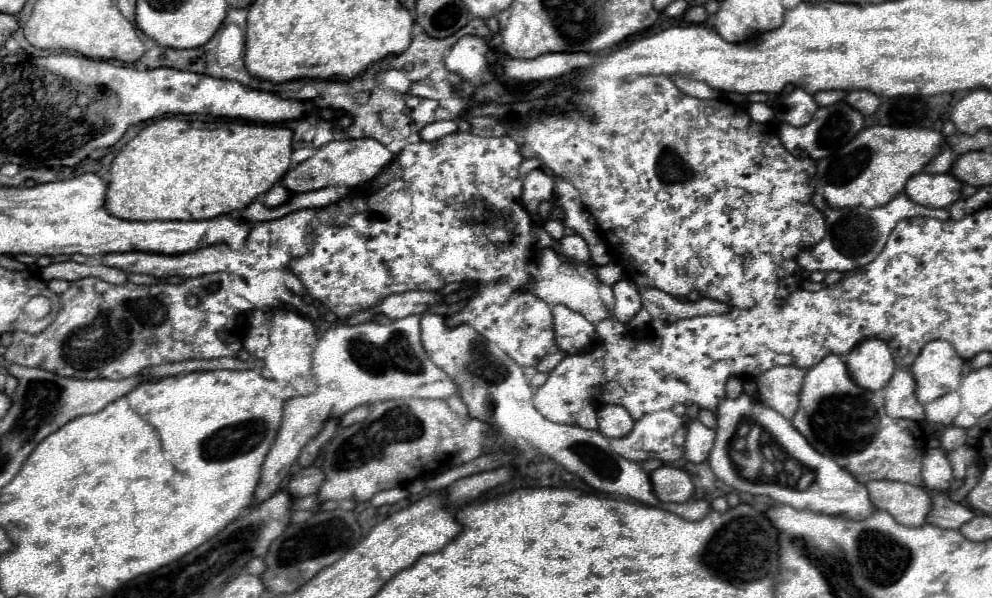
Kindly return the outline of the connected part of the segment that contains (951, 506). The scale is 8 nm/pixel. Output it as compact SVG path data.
M936 494L932 498L932 510L926 522L938 528L960 528L972 518L974 518L974 512L968 506L964 506L962 502L950 500L946 494Z

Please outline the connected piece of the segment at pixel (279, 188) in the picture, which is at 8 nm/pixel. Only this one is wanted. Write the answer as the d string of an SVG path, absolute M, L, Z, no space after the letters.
M276 184L276 186L272 186L272 188L264 194L264 206L270 206L270 208L280 206L280 204L288 202L290 196L292 196L290 190L286 190L282 184Z

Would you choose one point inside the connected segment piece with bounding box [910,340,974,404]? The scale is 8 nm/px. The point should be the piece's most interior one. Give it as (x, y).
(938, 369)

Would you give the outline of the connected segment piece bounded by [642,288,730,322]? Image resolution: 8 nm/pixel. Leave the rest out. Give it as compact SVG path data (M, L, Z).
M646 288L642 292L642 306L650 312L652 318L662 318L668 322L704 316L704 314L724 314L730 310L728 304L710 298L700 298L696 302L680 302L658 288Z

